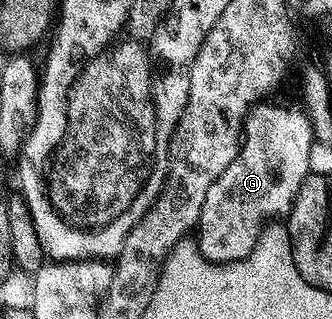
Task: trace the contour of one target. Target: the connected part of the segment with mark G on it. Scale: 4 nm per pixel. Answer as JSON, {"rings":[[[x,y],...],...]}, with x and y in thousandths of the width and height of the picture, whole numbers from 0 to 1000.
{"rings":[[[777,320],[741,354],[729,382],[723,448],[699,508],[627,583],[614,608],[614,633],[602,646],[602,690],[590,705],[590,787],[639,828],[702,828],[765,787],[792,715],[870,668],[916,558],[937,549],[928,483],[952,423],[925,354],[907,335],[870,339],[861,326],[801,323]]]}

